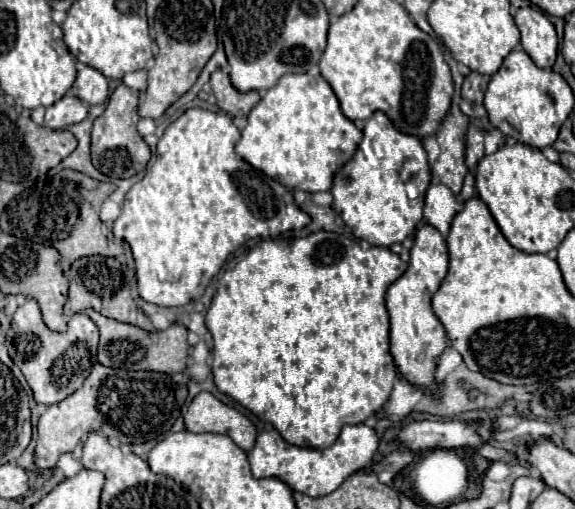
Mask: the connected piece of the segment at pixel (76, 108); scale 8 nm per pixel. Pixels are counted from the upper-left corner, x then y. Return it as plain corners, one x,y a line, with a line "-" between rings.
65,95
57,103
47,107
43,125
49,129
63,129
63,127
81,123
87,117
87,109
89,107
81,99

